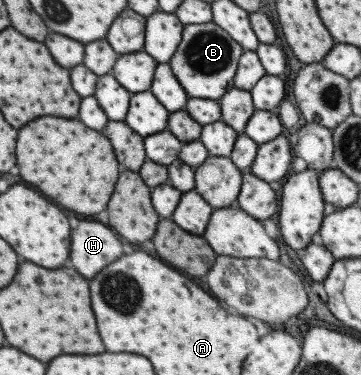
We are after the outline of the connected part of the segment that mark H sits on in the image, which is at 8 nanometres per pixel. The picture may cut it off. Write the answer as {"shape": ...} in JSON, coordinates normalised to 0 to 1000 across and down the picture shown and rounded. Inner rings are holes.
{"shape":[[[219,589],[197,616],[191,701],[219,733],[252,744],[335,680],[335,659],[324,627],[291,600],[269,589]]]}

